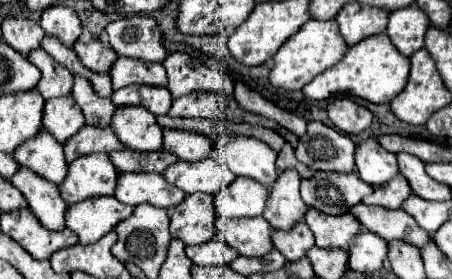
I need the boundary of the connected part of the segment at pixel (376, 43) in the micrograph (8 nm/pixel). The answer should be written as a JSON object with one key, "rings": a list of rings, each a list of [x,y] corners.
{"rings":[[[386,34],[364,38],[360,44],[350,46],[346,56],[326,72],[308,82],[302,92],[312,100],[328,100],[332,96],[352,96],[374,104],[386,104],[404,88],[410,72],[410,58],[400,54]]]}

